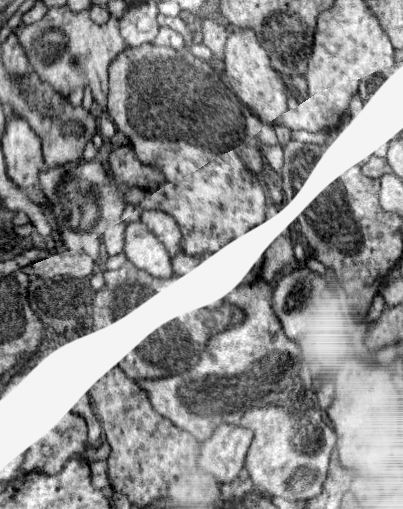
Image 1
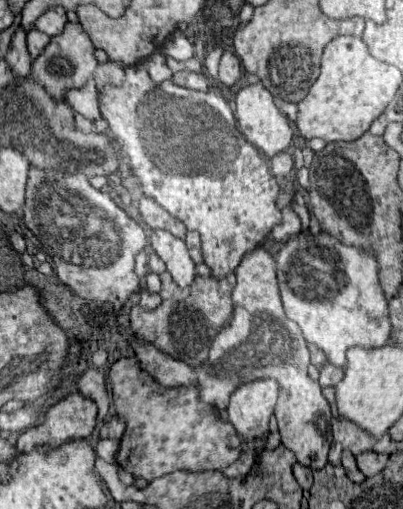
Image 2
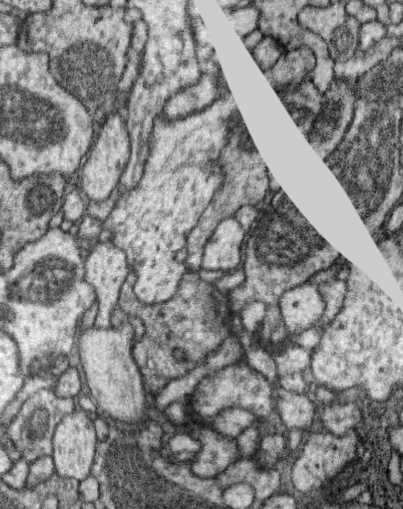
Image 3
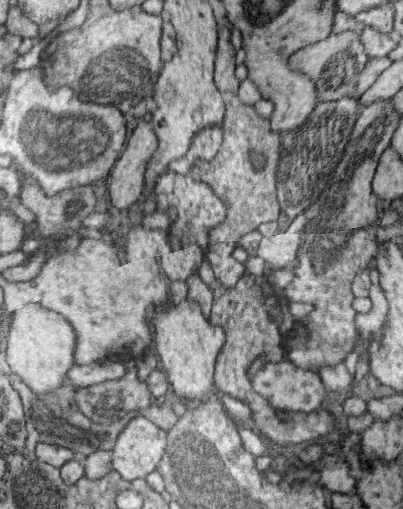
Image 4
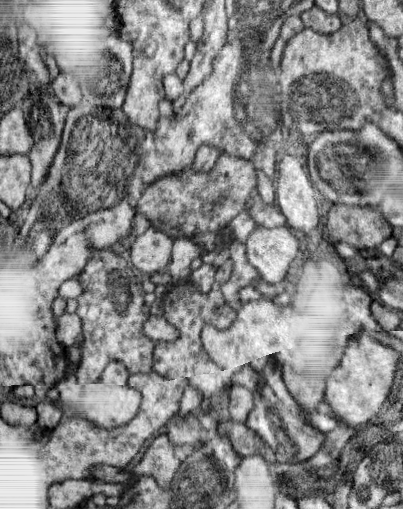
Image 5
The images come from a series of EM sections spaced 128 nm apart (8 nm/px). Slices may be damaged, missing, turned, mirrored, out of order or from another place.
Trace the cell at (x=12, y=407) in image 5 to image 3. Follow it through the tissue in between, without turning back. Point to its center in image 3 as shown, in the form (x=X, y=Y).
(x=339, y=420)

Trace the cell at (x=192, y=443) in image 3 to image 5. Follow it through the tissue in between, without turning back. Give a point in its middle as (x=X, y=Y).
(x=160, y=461)

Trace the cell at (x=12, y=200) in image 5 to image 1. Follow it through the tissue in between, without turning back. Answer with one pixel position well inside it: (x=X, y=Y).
(x=21, y=153)

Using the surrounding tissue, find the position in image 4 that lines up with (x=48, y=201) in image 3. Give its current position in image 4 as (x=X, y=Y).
(x=81, y=210)

